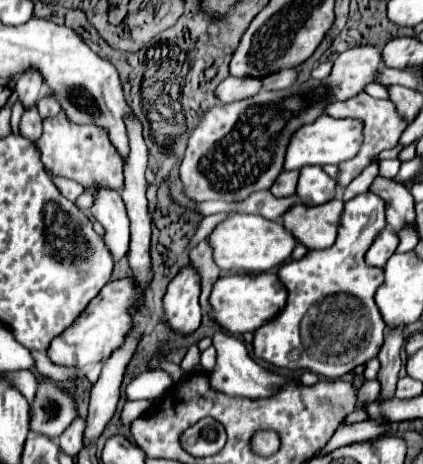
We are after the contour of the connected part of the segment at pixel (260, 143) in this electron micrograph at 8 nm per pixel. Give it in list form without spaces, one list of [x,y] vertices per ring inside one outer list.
[[[354,47],[338,55],[332,73],[326,77],[326,81],[314,81],[308,79],[306,83],[294,83],[288,89],[282,91],[260,91],[254,97],[234,101],[228,105],[212,107],[200,121],[200,125],[194,129],[194,133],[188,139],[188,147],[184,151],[184,159],[180,163],[180,181],[184,187],[184,195],[194,201],[244,201],[252,191],[262,191],[270,189],[272,183],[276,181],[276,175],[280,175],[282,165],[284,165],[284,153],[288,147],[288,141],[292,133],[306,125],[312,123],[318,115],[322,115],[324,107],[332,101],[342,101],[348,99],[350,95],[360,93],[368,83],[374,83],[376,75],[380,73],[380,49],[378,47]]]

